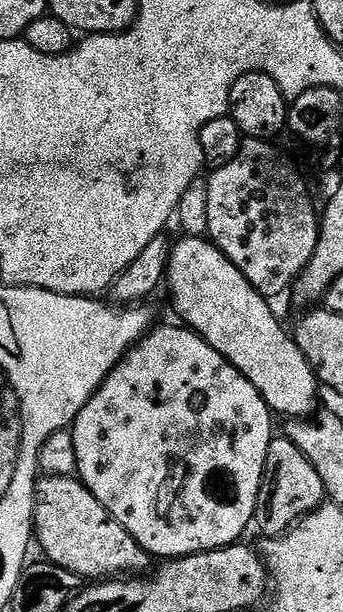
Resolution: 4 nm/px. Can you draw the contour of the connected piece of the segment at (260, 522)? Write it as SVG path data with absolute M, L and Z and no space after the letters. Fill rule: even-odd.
M286 438L272 439L269 454L265 458L263 485L255 507L254 527L260 528L267 538L285 536L300 520L305 519L310 512L317 511L325 502L327 491L321 482L321 474L293 442Z

